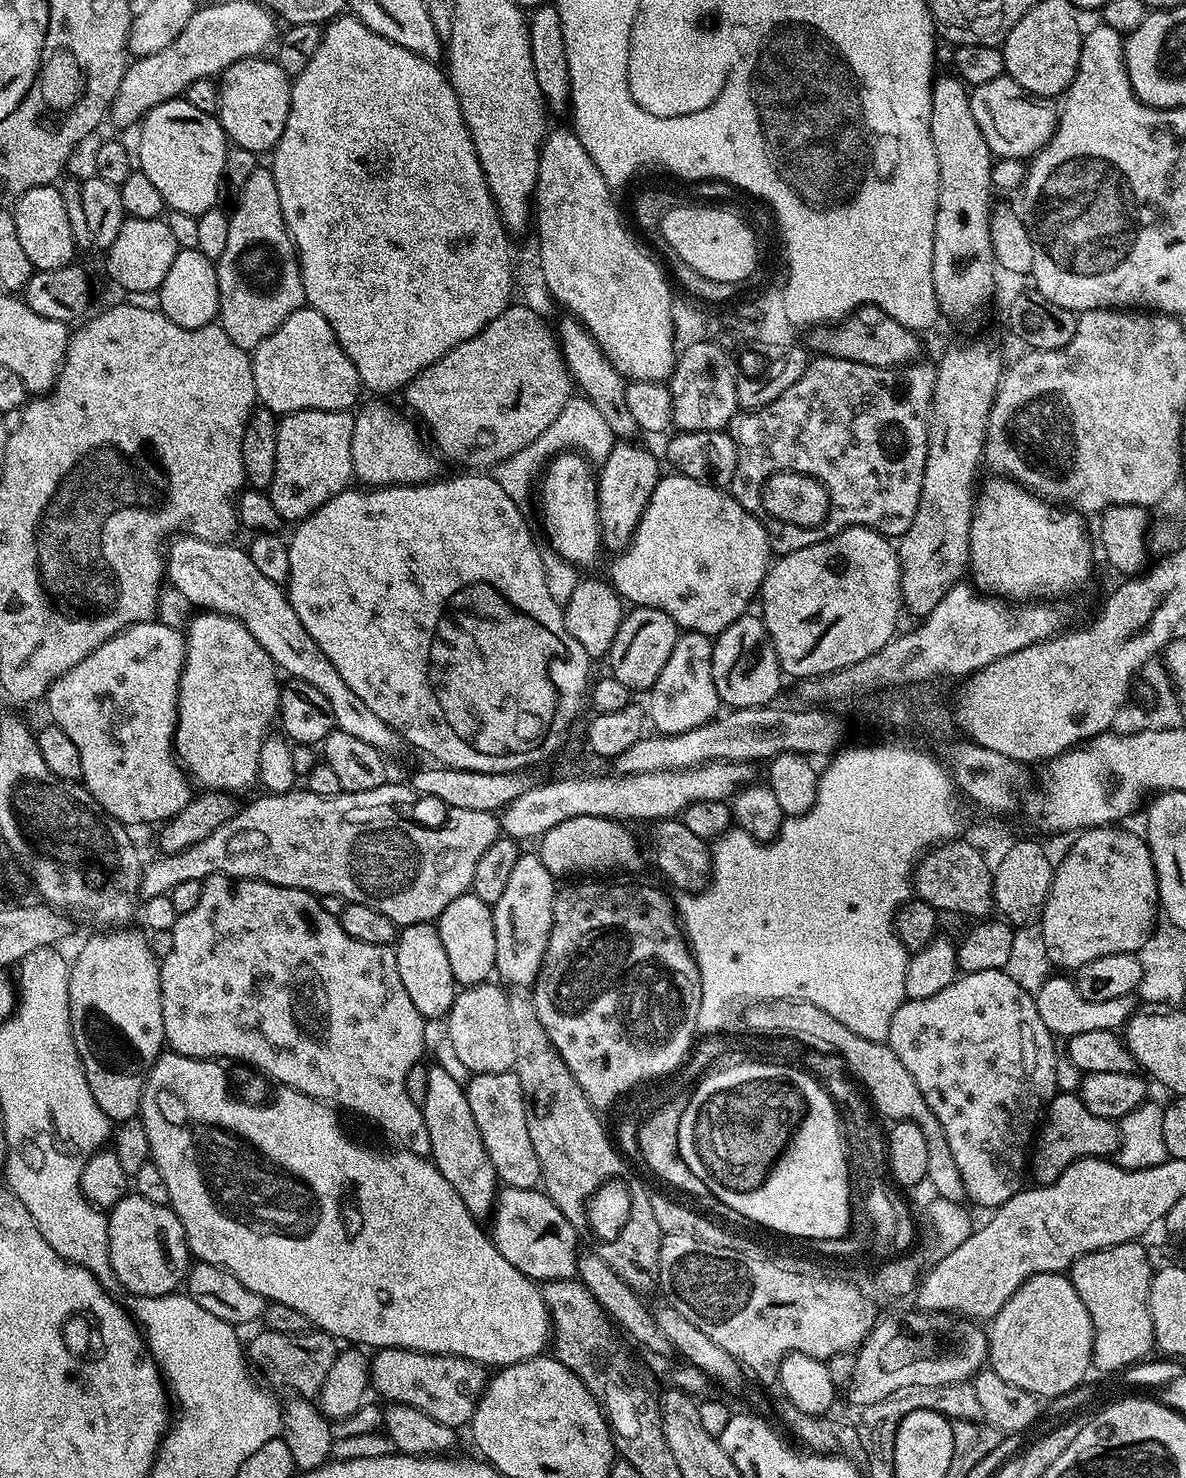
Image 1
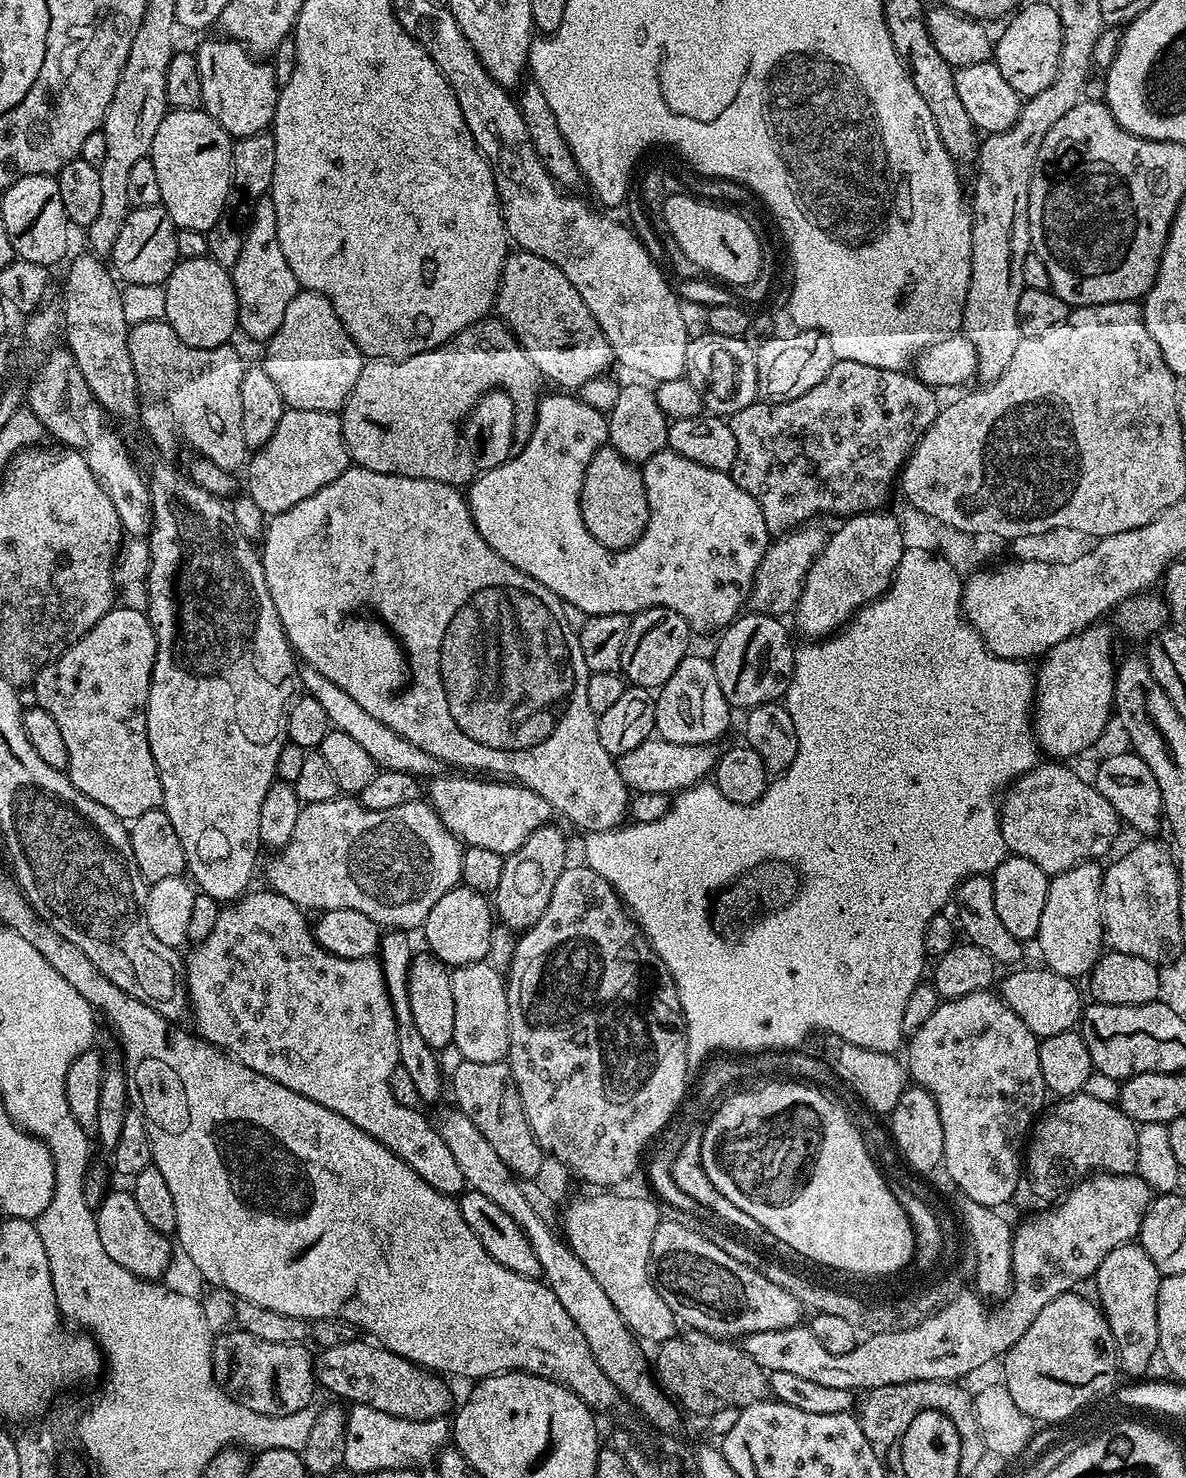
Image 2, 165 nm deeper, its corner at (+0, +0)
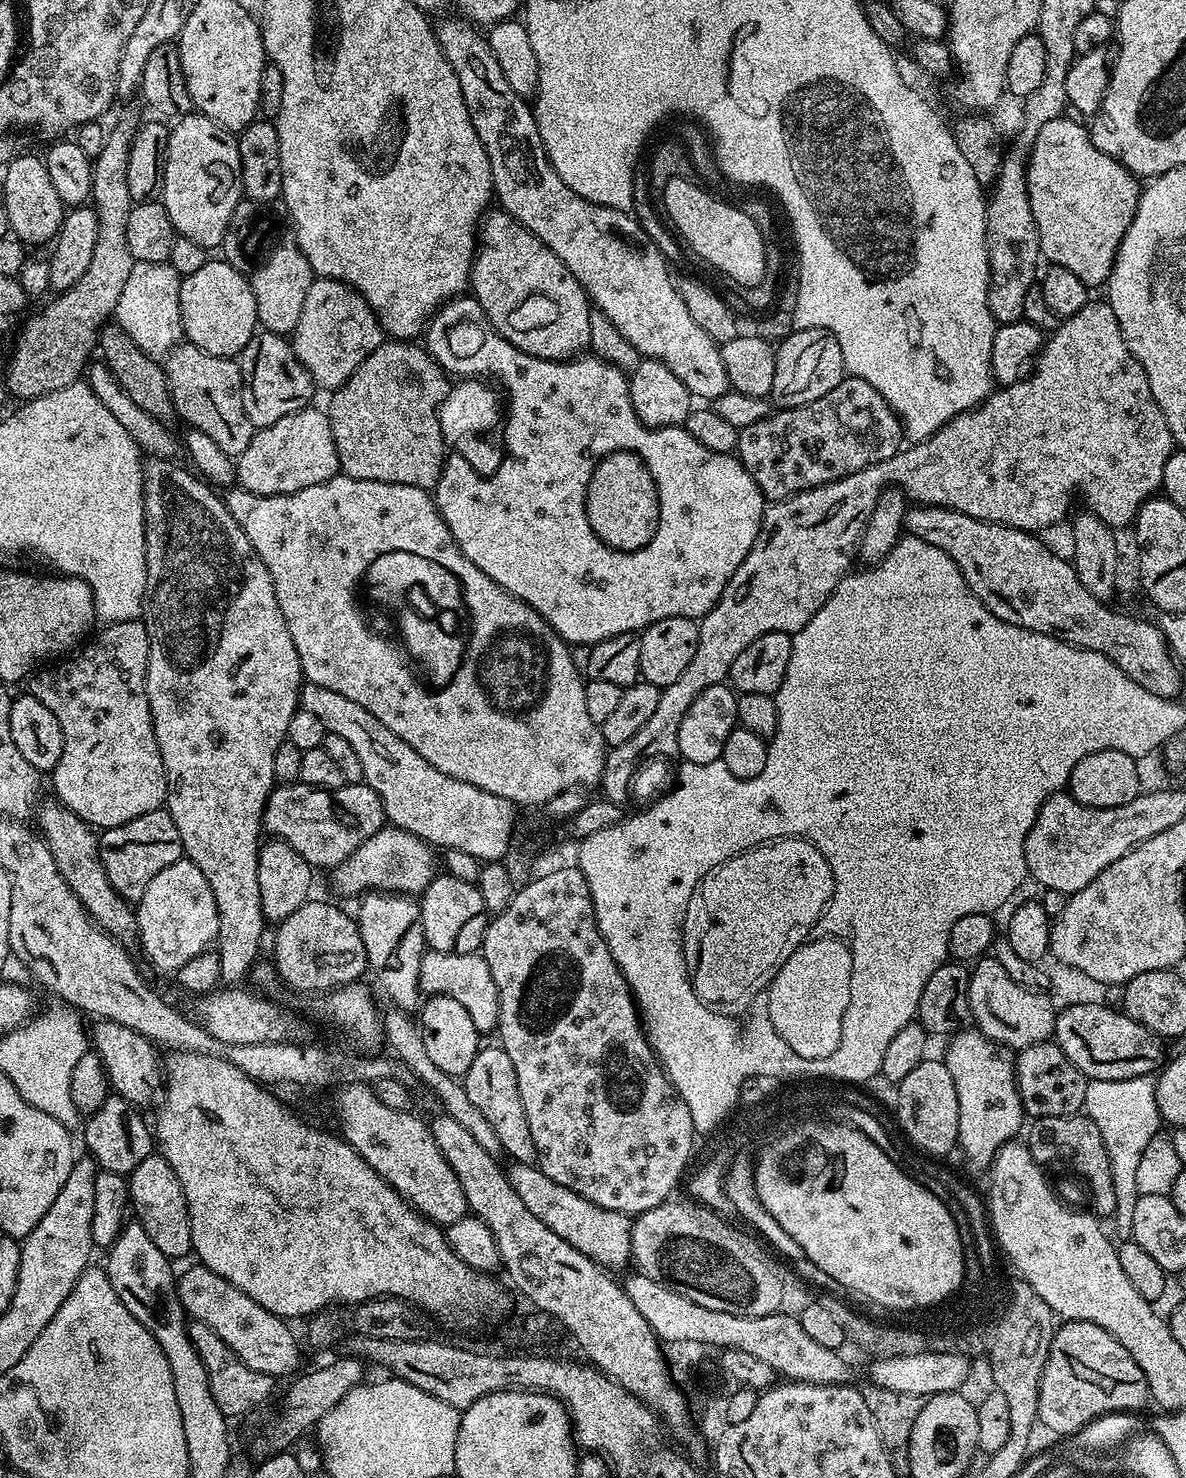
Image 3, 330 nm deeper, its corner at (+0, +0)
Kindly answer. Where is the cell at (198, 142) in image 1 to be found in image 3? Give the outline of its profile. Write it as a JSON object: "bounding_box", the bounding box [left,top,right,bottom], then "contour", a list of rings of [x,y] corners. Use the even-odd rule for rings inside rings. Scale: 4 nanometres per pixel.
{"bounding_box":[162,114,244,249],"contour":[[[189,114],[171,125],[166,146],[164,195],[162,203],[177,236],[190,238],[198,246],[219,249],[226,226],[242,199],[244,187],[240,177],[237,137],[229,134],[209,116]]]}

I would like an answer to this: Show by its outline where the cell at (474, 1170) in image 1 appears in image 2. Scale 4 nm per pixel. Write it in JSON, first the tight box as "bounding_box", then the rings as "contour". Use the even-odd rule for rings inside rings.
{"bounding_box":[378,930,446,1101],"contour":[[[388,930],[380,937],[378,949],[378,959],[382,966],[382,974],[386,978],[386,990],[390,994],[390,1002],[394,1010],[394,1022],[398,1030],[398,1058],[399,1067],[410,1070],[410,1079],[414,1081],[414,1086],[418,1090],[421,1101],[436,1100],[440,1096],[440,1087],[445,1087],[446,1080],[440,1071],[440,1062],[437,1049],[432,1048],[422,1038],[422,1033],[418,1031],[418,1026],[414,1022],[414,1014],[410,1010],[410,990],[408,989],[408,975],[414,949],[412,940],[407,931]]]}

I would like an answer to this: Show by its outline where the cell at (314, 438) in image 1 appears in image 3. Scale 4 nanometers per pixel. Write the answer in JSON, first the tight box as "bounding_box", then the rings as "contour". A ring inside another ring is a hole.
{"bounding_box":[235,406,340,496],"contour":[[[315,406],[299,408],[294,414],[286,414],[286,418],[278,418],[278,422],[274,422],[269,428],[253,431],[250,446],[242,450],[242,454],[235,461],[235,468],[235,479],[239,487],[259,496],[289,496],[292,492],[326,482],[340,472],[340,459],[327,411],[320,409],[319,412]]]}

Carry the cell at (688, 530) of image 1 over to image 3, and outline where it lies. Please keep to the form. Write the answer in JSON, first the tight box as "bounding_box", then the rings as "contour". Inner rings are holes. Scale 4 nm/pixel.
{"bounding_box":[426,294,766,646],"contour":[[[461,294],[456,299],[443,304],[441,308],[437,308],[436,315],[428,321],[426,329],[427,350],[439,362],[445,373],[456,378],[490,378],[488,376],[493,376],[494,379],[500,380],[505,394],[508,395],[509,412],[507,408],[506,419],[502,424],[502,427],[504,426],[502,448],[506,455],[503,457],[501,465],[498,466],[497,472],[487,478],[480,476],[471,468],[470,462],[466,462],[466,458],[452,454],[445,459],[444,469],[434,489],[436,508],[446,522],[454,542],[458,542],[462,554],[466,554],[466,558],[470,558],[470,562],[474,562],[474,566],[478,566],[478,570],[482,570],[482,574],[486,574],[486,578],[498,582],[498,586],[502,586],[510,594],[514,594],[519,600],[529,604],[569,646],[600,644],[606,638],[614,638],[623,632],[639,634],[662,618],[674,618],[675,616],[703,618],[718,602],[718,598],[722,594],[726,582],[730,582],[734,570],[738,570],[738,566],[742,566],[742,558],[746,558],[746,554],[750,554],[750,546],[754,546],[754,538],[758,538],[758,530],[762,526],[766,501],[764,495],[758,490],[754,478],[750,478],[746,466],[735,455],[706,450],[706,446],[702,446],[702,442],[690,438],[690,434],[683,426],[647,428],[638,418],[638,414],[630,402],[628,376],[620,368],[606,363],[595,354],[581,354],[570,360],[534,358],[522,350],[518,350],[518,346],[506,342],[506,338],[502,338],[477,315],[479,312],[480,303],[471,295]],[[616,451],[636,452],[644,460],[645,466],[648,467],[656,483],[660,500],[660,521],[657,533],[645,548],[638,549],[636,552],[620,552],[618,549],[604,545],[587,522],[586,494],[592,470],[604,456],[614,454]]]}

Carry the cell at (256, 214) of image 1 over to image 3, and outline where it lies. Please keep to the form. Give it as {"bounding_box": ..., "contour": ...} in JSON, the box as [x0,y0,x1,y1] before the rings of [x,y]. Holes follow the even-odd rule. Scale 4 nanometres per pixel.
{"bounding_box":[250,243,314,334],"contour":[[[291,243],[281,248],[273,247],[264,263],[251,273],[250,283],[254,290],[256,318],[259,327],[265,332],[291,334],[298,326],[302,314],[302,302],[306,302],[306,290],[310,290],[314,273],[310,262]]]}

